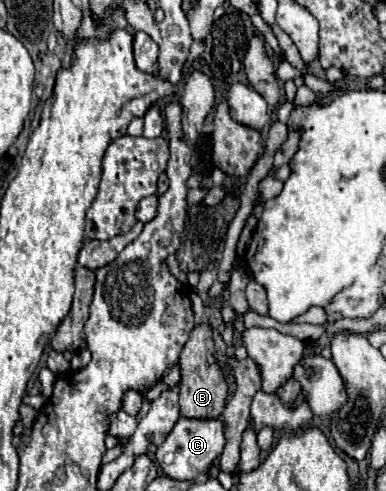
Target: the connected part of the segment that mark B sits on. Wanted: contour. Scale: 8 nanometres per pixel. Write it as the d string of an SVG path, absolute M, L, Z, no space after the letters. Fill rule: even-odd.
M196 325L180 353L180 415L188 419L220 419L226 405L226 379L214 359L214 341L210 325Z

